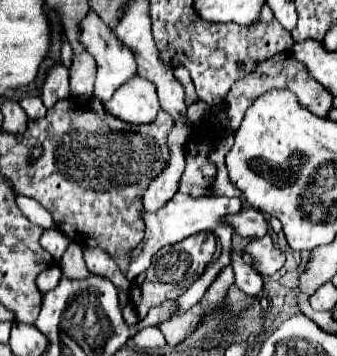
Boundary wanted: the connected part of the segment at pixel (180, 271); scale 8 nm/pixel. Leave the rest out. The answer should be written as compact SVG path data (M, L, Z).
M196 233L176 245L168 245L160 249L152 257L152 265L142 275L138 275L130 287L130 301L136 305L138 315L146 317L146 313L152 307L162 305L164 301L170 301L170 299L172 301L178 299L204 273L206 265L212 261L214 247L216 247L216 239L212 233Z

